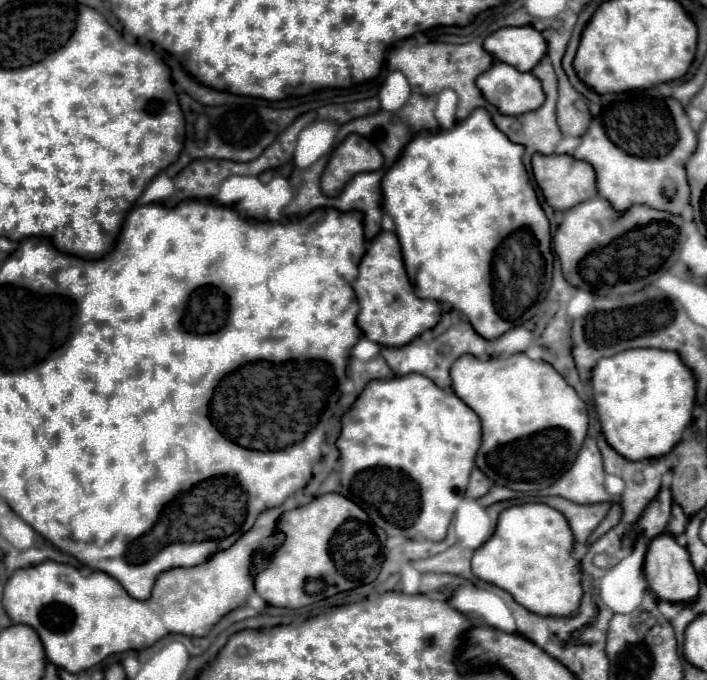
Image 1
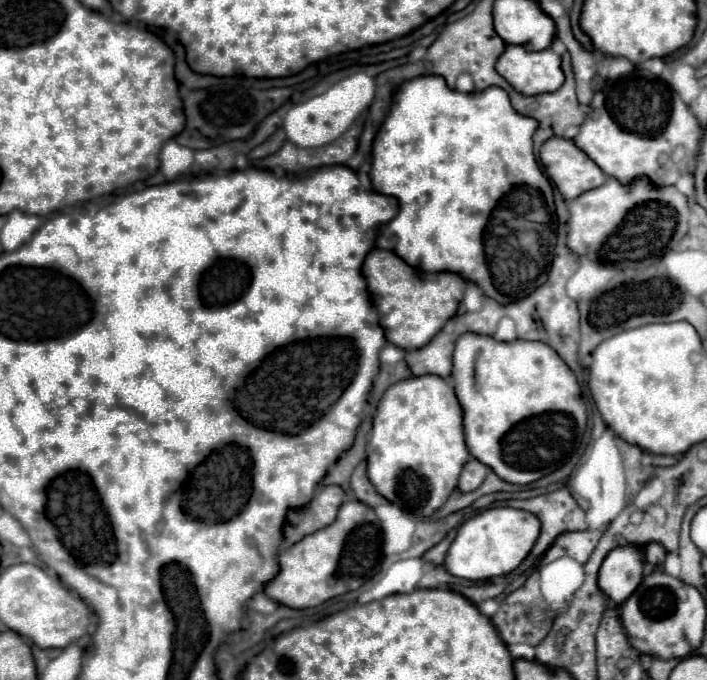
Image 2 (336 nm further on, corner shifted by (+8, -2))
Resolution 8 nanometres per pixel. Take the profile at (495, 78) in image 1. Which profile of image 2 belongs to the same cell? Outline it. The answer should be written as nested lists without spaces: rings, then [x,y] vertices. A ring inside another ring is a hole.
[[[509,44],[497,60],[497,72],[525,96],[555,92],[565,82],[561,56],[551,48],[533,52]]]

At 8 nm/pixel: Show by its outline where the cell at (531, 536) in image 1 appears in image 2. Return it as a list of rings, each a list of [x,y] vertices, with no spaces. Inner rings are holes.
[[[509,506],[483,510],[481,514],[465,520],[459,526],[443,566],[453,576],[473,580],[473,582],[505,576],[525,560],[525,556],[533,548],[533,542],[537,540],[539,530],[541,530],[541,522],[537,522],[537,518],[525,510],[515,510]]]

